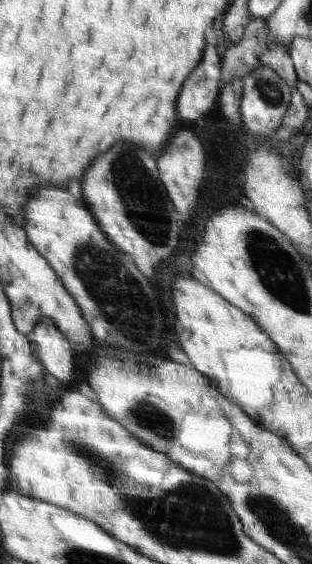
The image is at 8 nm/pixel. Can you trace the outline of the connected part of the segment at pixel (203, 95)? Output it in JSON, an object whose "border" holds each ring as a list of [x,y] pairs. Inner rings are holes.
{"border":[[[210,38],[198,66],[186,78],[178,94],[176,113],[181,120],[198,119],[212,108],[222,87],[222,63],[223,59]]]}

